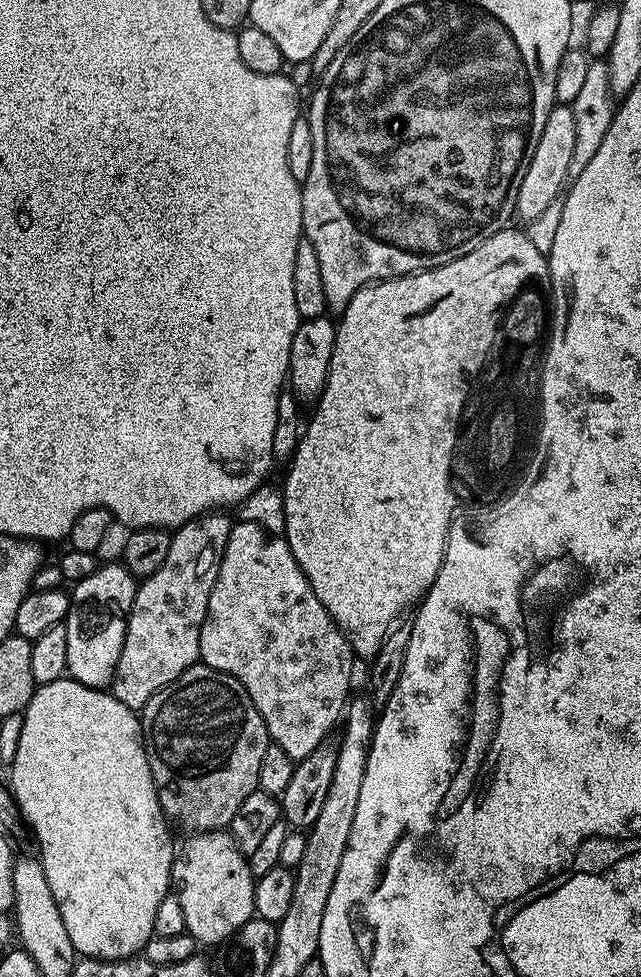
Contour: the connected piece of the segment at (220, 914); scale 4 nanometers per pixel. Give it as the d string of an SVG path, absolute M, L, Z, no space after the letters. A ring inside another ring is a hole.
M228 830L197 831L172 861L172 888L186 917L187 933L201 945L231 941L247 920L253 919L256 880L248 858ZM224 940L224 941L223 941Z

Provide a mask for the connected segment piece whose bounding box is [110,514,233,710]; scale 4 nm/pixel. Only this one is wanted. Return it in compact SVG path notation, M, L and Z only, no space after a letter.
M205 514L175 529L166 562L139 581L116 677L110 685L112 696L122 706L143 710L158 690L200 660L200 631L208 613L210 590L214 590L222 554L232 533L233 521L224 516L227 515Z

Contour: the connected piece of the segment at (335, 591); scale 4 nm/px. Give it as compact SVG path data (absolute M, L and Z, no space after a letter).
M506 226L501 232L495 232L490 238L486 238L486 242L482 242L482 246L478 246L474 250L470 250L470 254L462 254L462 258L454 258L454 262L446 262L437 268L429 268L426 272L411 272L409 276L396 276L393 280L381 280L375 284L369 284L368 287L358 290L358 294L354 294L354 298L350 298L350 302L339 313L338 323L336 324L336 341L334 342L334 354L330 358L330 370L326 378L326 386L319 400L315 401L314 408L316 413L312 416L312 421L307 421L306 427L303 429L300 437L300 444L296 447L296 452L292 455L290 463L287 465L288 477L282 483L282 491L285 504L285 530L282 533L287 540L290 550L294 554L294 558L298 562L298 566L302 570L302 574L310 582L310 586L314 590L314 594L318 594L318 602L322 602L322 606L326 606L326 610L330 614L330 618L336 623L341 634L348 639L348 644L357 657L365 656L371 658L378 654L378 650L382 646L382 642L386 638L388 631L392 629L393 624L401 619L400 616L408 607L419 605L424 595L430 590L430 586L434 582L434 578L438 574L438 570L444 561L444 547L448 541L448 527L452 525L452 521L456 519L458 513L464 510L467 504L488 504L487 506L495 506L500 503L504 497L510 495L518 485L527 480L533 472L536 471L536 446L538 443L538 397L540 395L540 386L538 383L537 373L532 372L532 368L528 365L528 356L519 348L516 343L519 342L520 336L516 332L528 332L528 336L532 340L536 340L540 336L540 327L545 327L546 312L539 308L536 304L508 304L520 292L520 287L527 280L536 280L547 277L548 274L548 258L543 252L539 252L534 247L534 242L530 242L527 231L520 232L513 226Z

